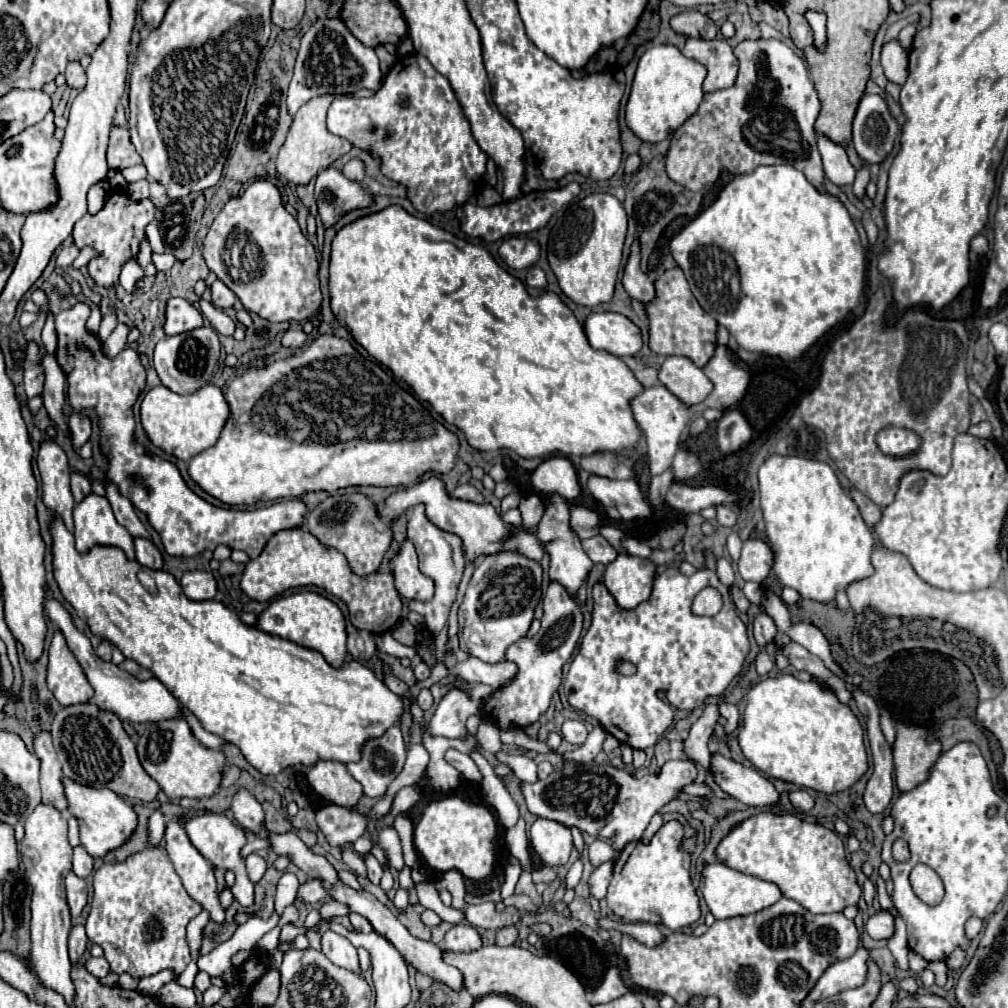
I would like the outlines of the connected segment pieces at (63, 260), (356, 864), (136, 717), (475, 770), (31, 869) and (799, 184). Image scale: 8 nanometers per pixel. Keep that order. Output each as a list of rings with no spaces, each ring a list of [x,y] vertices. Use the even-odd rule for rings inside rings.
[[[69,245],[69,247],[61,247],[59,249],[59,253],[57,253],[57,265],[61,267],[61,269],[67,269],[73,261],[75,261],[75,257],[79,255],[79,249],[75,247],[75,245]]]
[[[342,847],[342,861],[351,869],[358,877],[367,877],[367,869],[364,861],[358,857],[352,850]]]
[[[47,589],[47,595],[45,595],[45,613],[47,613],[49,621],[67,639],[67,647],[71,649],[71,653],[75,655],[75,659],[83,667],[87,681],[95,689],[95,697],[93,697],[91,703],[99,705],[105,711],[113,711],[115,715],[119,715],[121,719],[131,721],[131,723],[147,723],[147,721],[161,721],[161,719],[167,719],[167,717],[181,717],[181,713],[179,713],[181,703],[173,697],[173,693],[157,677],[151,677],[147,681],[137,681],[135,677],[131,677],[127,671],[123,671],[115,663],[107,663],[107,661],[99,659],[95,655],[95,651],[91,649],[91,641],[87,639],[87,635],[83,635],[73,625],[71,613],[57,599],[53,599],[49,589]]]
[[[449,749],[447,753],[445,753],[445,761],[449,763],[449,765],[453,765],[465,779],[469,779],[469,781],[481,781],[483,779],[483,775],[481,775],[481,771],[479,771],[479,767],[475,765],[475,761],[469,757],[469,755],[465,755],[465,753],[461,753],[461,751],[455,751],[455,749]]]
[[[39,803],[25,819],[25,837],[19,843],[19,855],[25,865],[25,877],[33,889],[31,897],[31,959],[33,973],[41,987],[59,993],[69,1007],[73,1007],[75,985],[69,977],[71,961],[67,955],[67,935],[71,929],[71,915],[67,909],[63,877],[71,871],[73,847],[67,841],[67,819],[53,805]]]
[[[759,165],[753,173],[743,173],[743,175],[733,177],[721,189],[715,203],[709,205],[707,209],[703,209],[681,233],[677,233],[671,239],[669,249],[671,249],[671,255],[677,261],[677,265],[683,269],[683,273],[691,285],[691,293],[695,295],[699,305],[737,339],[739,347],[743,347],[745,351],[753,351],[753,353],[775,355],[775,357],[781,357],[785,361],[799,359],[825,331],[829,331],[833,325],[843,321],[845,315],[859,305],[866,285],[865,248],[845,205],[835,195],[821,193],[819,189],[815,189],[805,179],[805,175],[799,169],[795,169],[793,165]]]

